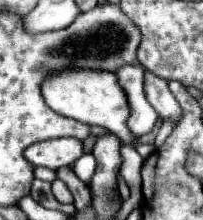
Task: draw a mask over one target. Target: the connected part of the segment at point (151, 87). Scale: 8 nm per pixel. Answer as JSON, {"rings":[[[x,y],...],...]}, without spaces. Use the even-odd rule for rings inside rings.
{"rings":[[[146,71],[146,97],[150,99],[152,107],[156,109],[162,121],[170,119],[174,125],[178,125],[182,117],[182,109],[180,103],[170,93],[166,79],[160,79],[156,75],[150,75],[150,71]]]}

